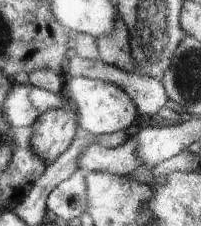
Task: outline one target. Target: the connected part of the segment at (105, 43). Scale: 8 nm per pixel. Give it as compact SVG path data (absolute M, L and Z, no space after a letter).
M119 19L114 25L114 33L108 37L98 37L99 60L123 71L134 72L134 61L130 53L130 37L126 25Z

